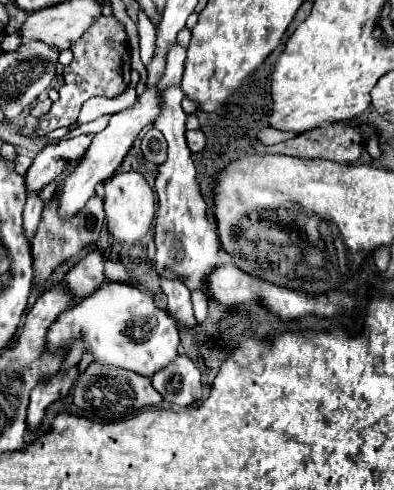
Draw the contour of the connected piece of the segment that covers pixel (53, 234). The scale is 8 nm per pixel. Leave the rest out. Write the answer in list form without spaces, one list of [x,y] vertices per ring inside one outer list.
[[[96,195],[90,199],[90,203],[84,207],[84,211],[80,215],[76,215],[74,219],[58,219],[58,215],[54,215],[54,199],[48,201],[46,211],[42,213],[42,221],[38,225],[38,233],[32,239],[34,285],[42,285],[60,263],[74,257],[86,245],[94,245],[100,237],[102,225],[104,225],[104,209],[102,209],[102,201]]]

